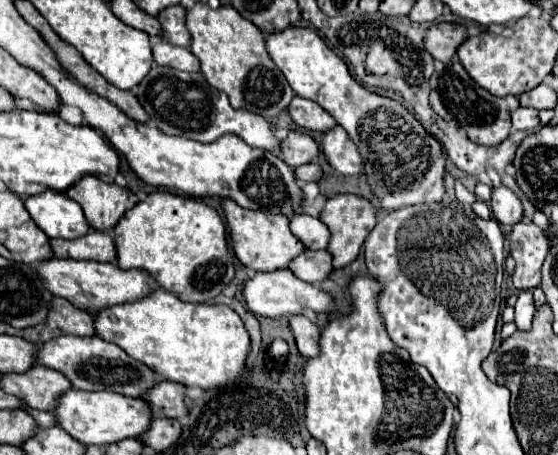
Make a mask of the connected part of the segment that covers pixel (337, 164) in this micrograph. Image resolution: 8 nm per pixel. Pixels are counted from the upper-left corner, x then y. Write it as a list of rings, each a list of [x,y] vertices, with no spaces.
[[[334,125],[324,133],[322,153],[324,159],[342,175],[358,175],[364,171],[356,147],[352,147],[352,141],[348,139],[346,131],[340,125]]]

